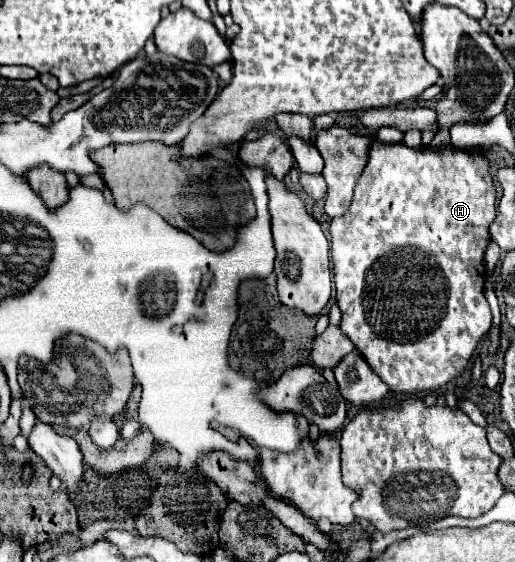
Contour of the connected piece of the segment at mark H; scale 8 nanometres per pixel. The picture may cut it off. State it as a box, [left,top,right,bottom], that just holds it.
[330,140,496,394]

